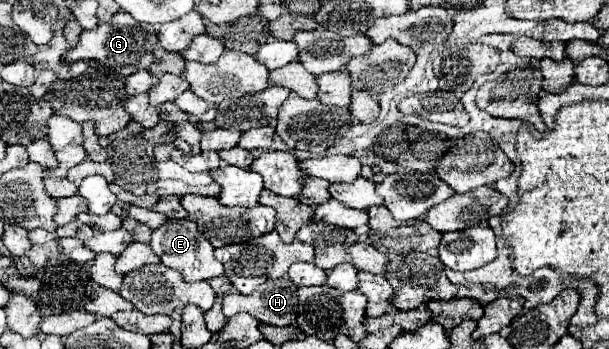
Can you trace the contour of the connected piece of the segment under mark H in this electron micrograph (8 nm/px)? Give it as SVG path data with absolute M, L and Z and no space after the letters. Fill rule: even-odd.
M288 278L266 280L252 294L228 294L224 298L224 316L248 312L270 326L294 326L298 316L298 286Z

